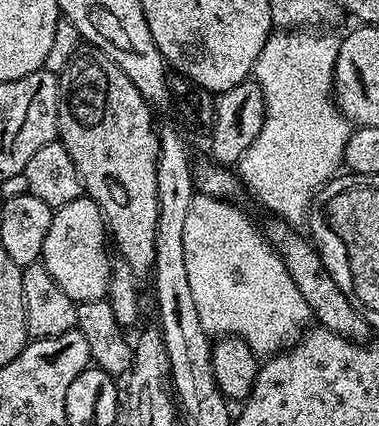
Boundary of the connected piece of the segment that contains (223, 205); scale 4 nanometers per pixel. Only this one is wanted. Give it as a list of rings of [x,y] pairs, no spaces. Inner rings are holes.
[[[197,194],[186,216],[182,232],[182,246],[186,251],[186,273],[194,305],[198,305],[198,321],[212,337],[244,339],[257,356],[268,357],[285,350],[305,330],[310,312],[298,285],[287,275],[275,250],[266,242],[261,228],[255,227],[231,202],[218,201],[209,195]]]

